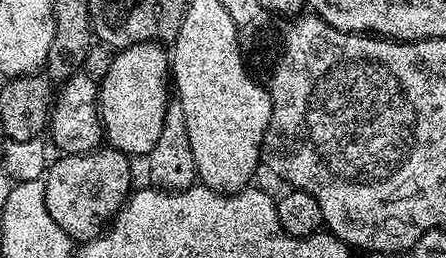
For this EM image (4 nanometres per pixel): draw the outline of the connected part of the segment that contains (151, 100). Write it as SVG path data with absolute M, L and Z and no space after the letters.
M159 42L139 43L117 50L110 69L106 69L98 83L100 122L104 128L107 146L129 157L147 157L154 149L154 141L162 134L162 121L166 121L166 109L170 102L170 55Z

